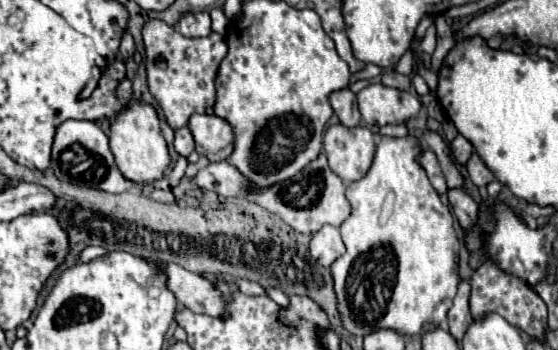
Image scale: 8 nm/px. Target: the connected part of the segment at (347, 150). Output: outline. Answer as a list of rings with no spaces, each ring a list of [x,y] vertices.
[[[336,124],[330,126],[324,136],[324,150],[332,172],[336,172],[344,184],[350,184],[368,172],[374,158],[374,136],[366,126],[346,128]]]

